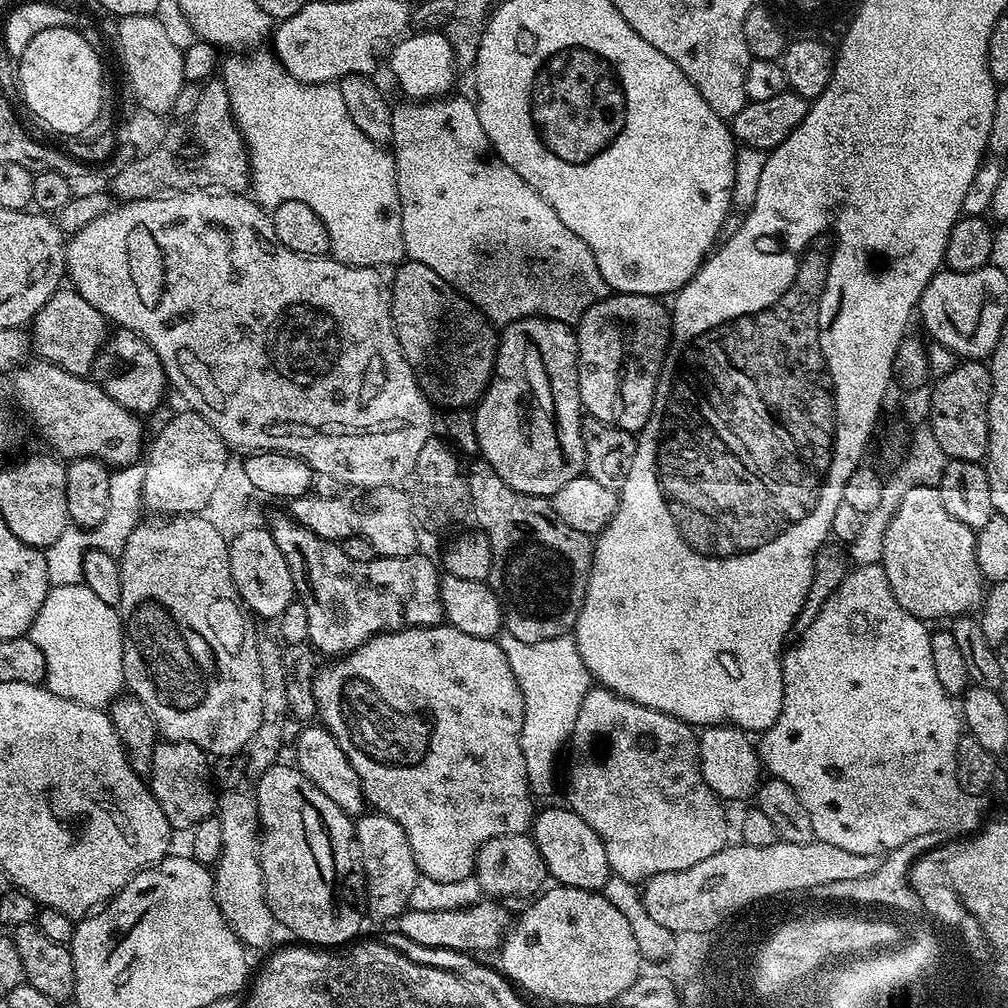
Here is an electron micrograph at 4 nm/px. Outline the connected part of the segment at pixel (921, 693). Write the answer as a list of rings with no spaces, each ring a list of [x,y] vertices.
[[[880,564],[857,567],[849,571],[838,586],[836,592],[822,606],[821,612],[808,629],[799,633],[800,641],[785,651],[784,662],[784,701],[778,722],[763,733],[758,740],[758,751],[765,769],[768,768],[773,777],[790,785],[802,798],[802,806],[806,806],[806,814],[810,814],[813,837],[821,844],[838,846],[838,850],[850,850],[850,854],[866,854],[877,858],[902,846],[902,842],[910,842],[910,838],[918,838],[918,834],[934,834],[944,832],[948,828],[968,828],[976,820],[977,797],[969,796],[965,788],[960,787],[958,770],[956,769],[956,751],[962,735],[962,716],[954,705],[953,697],[938,682],[938,674],[934,674],[934,658],[932,657],[932,632],[929,625],[919,620],[914,614],[902,610],[898,606],[898,598],[890,590],[890,582],[886,578]]]

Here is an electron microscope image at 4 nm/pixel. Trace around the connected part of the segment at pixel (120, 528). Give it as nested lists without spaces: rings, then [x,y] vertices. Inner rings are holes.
[[[137,462],[128,464],[125,468],[115,469],[109,475],[110,482],[110,510],[102,518],[102,522],[96,528],[77,528],[70,526],[49,548],[43,549],[48,567],[48,578],[53,585],[79,584],[84,575],[84,556],[93,546],[99,545],[100,540],[112,540],[115,536],[127,537],[129,531],[136,527],[138,517],[136,511],[144,500],[144,483],[146,482],[146,470],[144,464]]]

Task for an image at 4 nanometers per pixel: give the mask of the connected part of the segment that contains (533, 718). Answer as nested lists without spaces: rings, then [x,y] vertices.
[[[504,634],[499,637],[498,643],[510,662],[510,670],[524,698],[520,748],[524,751],[528,783],[533,793],[540,794],[556,784],[556,755],[564,743],[567,745],[571,741],[578,712],[590,690],[590,677],[571,635],[523,644],[518,642],[518,638]]]

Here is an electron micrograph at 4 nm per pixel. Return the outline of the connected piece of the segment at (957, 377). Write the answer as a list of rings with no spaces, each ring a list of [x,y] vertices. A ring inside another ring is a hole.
[[[976,358],[965,359],[950,374],[937,379],[931,390],[927,423],[947,459],[983,461],[988,455],[988,403],[992,390],[989,365]]]

